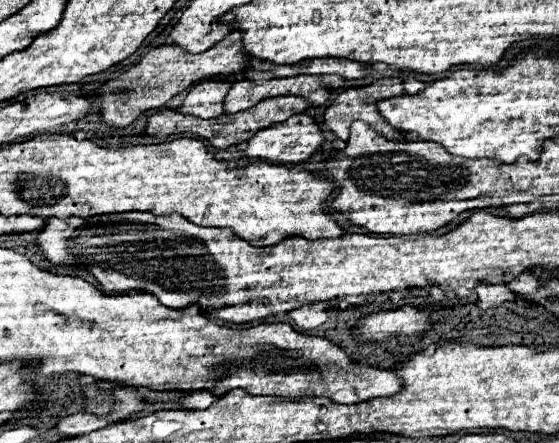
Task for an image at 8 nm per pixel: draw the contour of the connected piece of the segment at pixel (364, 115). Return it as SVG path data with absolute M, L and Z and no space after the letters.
M391 79L391 83L371 83L371 85L365 85L365 87L349 87L349 89L343 89L337 99L325 109L325 115L323 115L323 123L329 131L333 131L339 139L347 141L349 137L349 127L353 121L365 121L365 123L371 123L371 127L375 127L377 131L381 131L381 135L385 135L387 139L401 139L401 133L395 131L393 127L389 127L387 123L383 125L383 119L379 117L379 111L377 111L377 101L379 99L387 99L387 97L395 97L395 95L403 95L403 85L399 79Z

